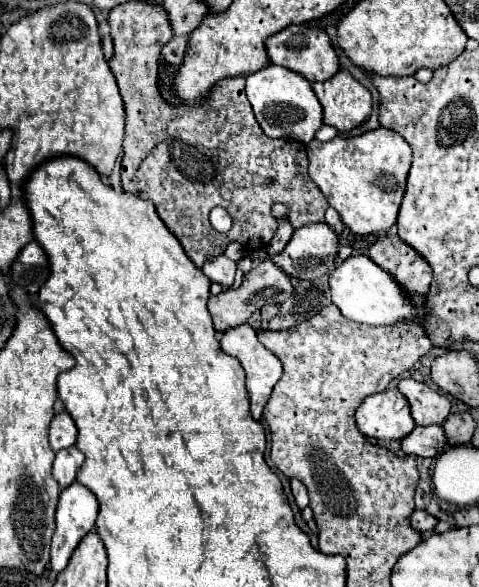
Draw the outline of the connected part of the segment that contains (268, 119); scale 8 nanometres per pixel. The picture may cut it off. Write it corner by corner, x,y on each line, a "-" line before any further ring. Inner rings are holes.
267,66
247,76
247,98
253,106
255,118
263,132
271,138
289,136
297,142
311,142
315,132
323,124
321,104
311,88
311,84
301,76
283,66

